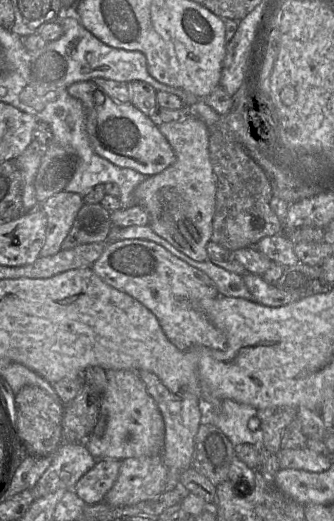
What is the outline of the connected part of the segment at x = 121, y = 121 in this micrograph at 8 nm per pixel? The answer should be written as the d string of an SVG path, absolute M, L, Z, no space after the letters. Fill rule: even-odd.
M93 81L73 83L68 87L68 93L83 104L90 144L102 158L147 177L161 173L176 161L175 153L159 127L130 102L113 100Z

